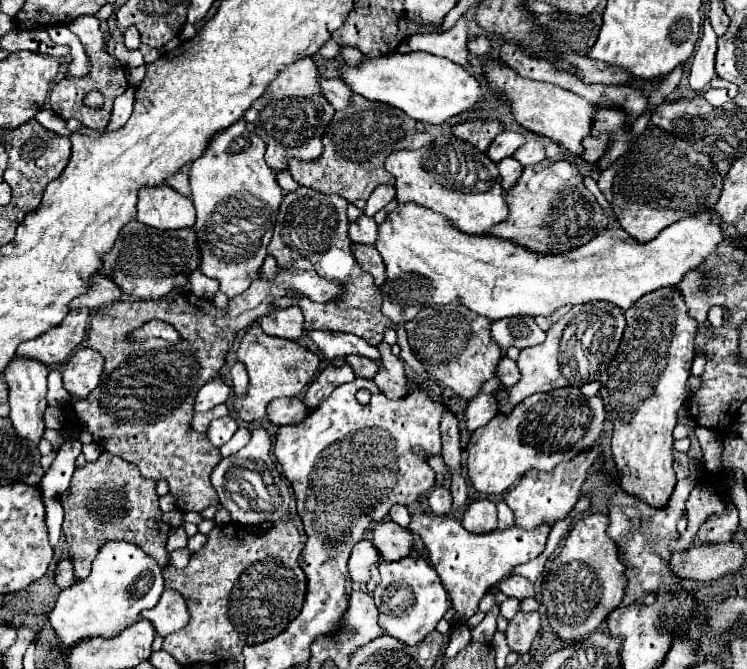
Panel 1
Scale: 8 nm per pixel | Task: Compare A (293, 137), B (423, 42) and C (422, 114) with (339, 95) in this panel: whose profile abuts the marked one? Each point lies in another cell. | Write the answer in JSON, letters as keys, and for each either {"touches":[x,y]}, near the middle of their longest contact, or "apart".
{"A":{"touches":[324,96]},"B":"apart","C":{"touches":[347,84]}}

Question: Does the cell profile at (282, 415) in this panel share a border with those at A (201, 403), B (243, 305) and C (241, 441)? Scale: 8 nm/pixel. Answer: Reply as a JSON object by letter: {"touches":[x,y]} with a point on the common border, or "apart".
{"A":"apart","B":"apart","C":"apart"}

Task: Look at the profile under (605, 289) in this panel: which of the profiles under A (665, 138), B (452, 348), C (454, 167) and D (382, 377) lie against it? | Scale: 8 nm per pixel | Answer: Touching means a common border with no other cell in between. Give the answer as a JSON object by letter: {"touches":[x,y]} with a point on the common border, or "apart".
{"A":{"touches":[663,229]},"B":{"touches":[416,316]},"C":{"touches":[445,217]},"D":{"touches":[403,362]}}

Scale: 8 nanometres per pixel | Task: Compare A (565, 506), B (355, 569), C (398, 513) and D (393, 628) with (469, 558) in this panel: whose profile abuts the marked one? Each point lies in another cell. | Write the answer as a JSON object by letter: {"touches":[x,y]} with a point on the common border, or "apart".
{"A":{"touches":[533,527]},"B":"apart","C":{"touches":[410,519]},"D":{"touches":[440,580]}}

